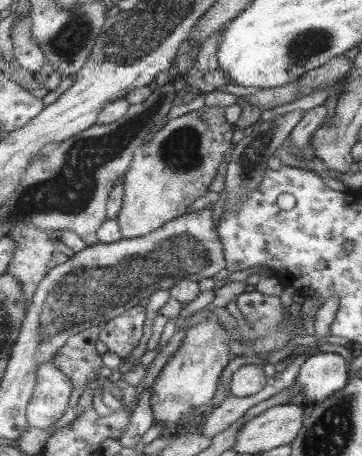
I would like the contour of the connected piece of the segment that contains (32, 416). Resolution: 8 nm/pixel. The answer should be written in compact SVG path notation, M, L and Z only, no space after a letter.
M51 361L40 366L37 372L35 393L27 410L27 421L31 427L48 429L65 413L69 395L73 391L68 379Z

